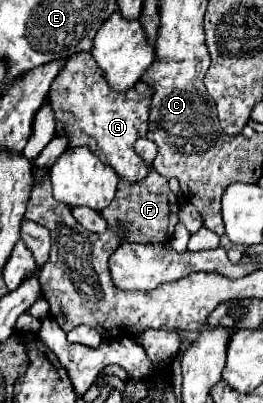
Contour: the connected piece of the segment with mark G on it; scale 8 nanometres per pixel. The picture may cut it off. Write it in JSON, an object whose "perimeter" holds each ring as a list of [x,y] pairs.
{"perimeter":[[[77,53],[67,59],[55,77],[49,103],[55,111],[57,135],[67,135],[69,147],[87,145],[103,163],[111,165],[121,179],[141,183],[149,173],[149,165],[135,153],[133,145],[147,133],[151,95],[151,87],[143,81],[137,81],[129,91],[113,91],[103,71],[95,65],[95,59],[89,53]]]}

